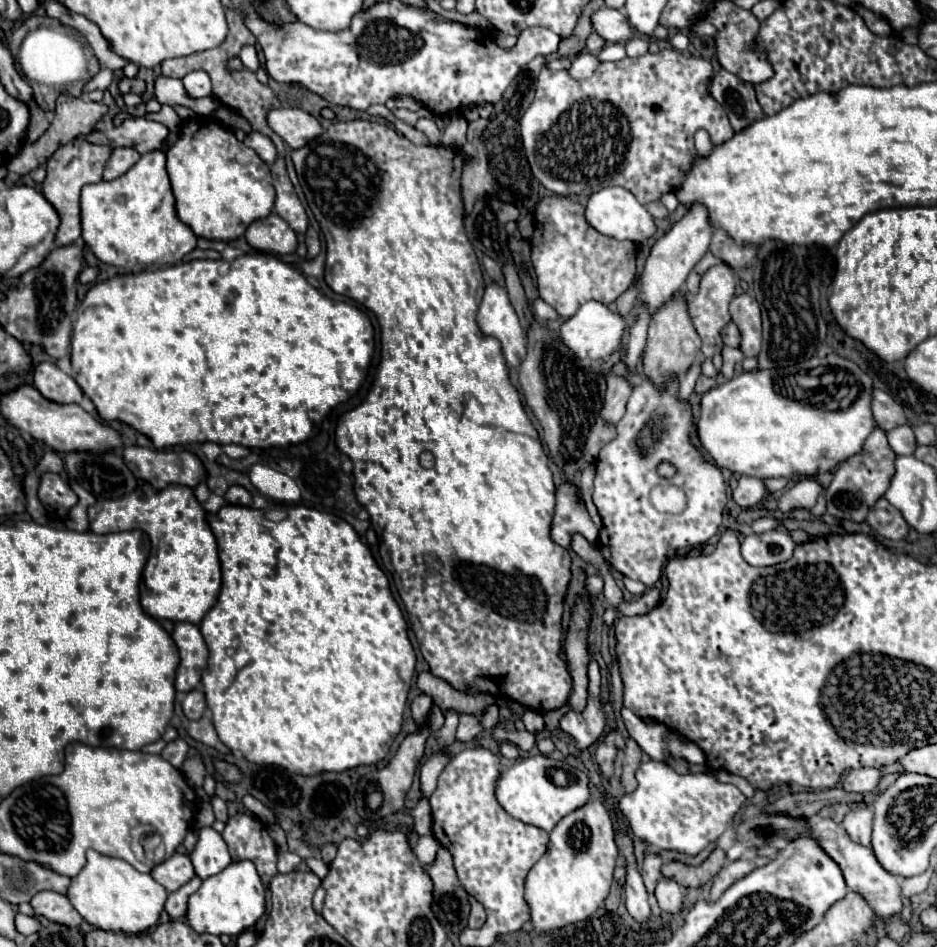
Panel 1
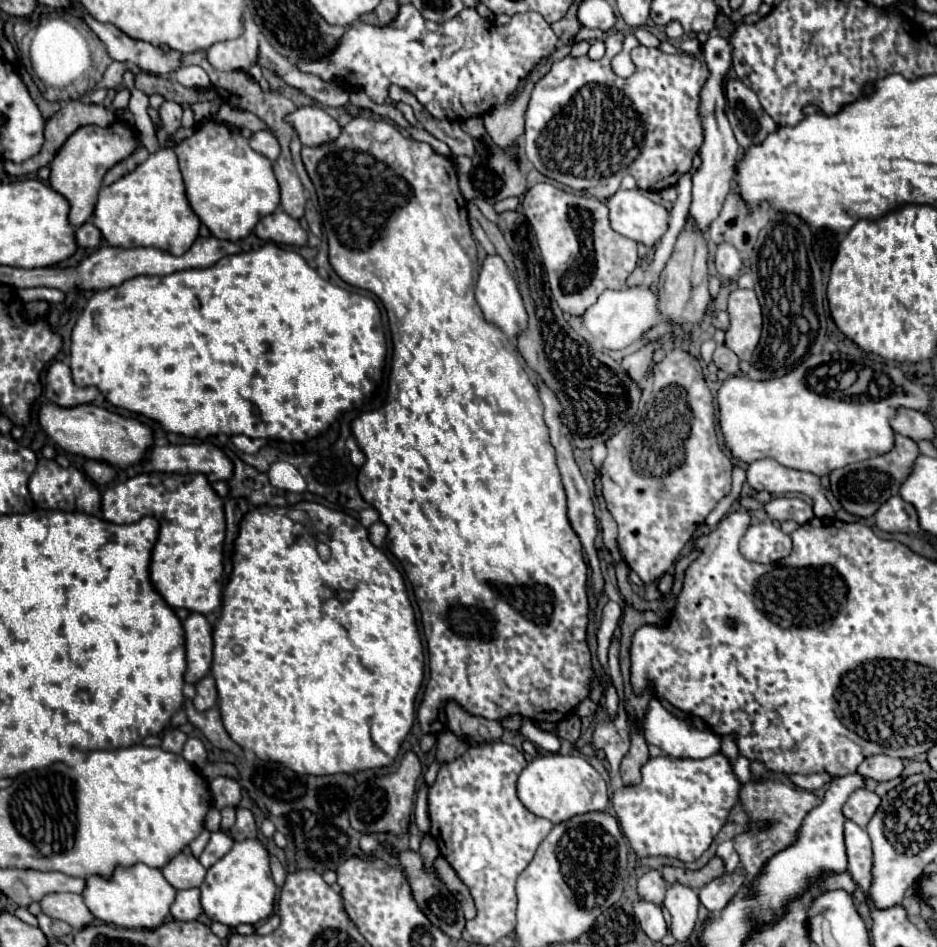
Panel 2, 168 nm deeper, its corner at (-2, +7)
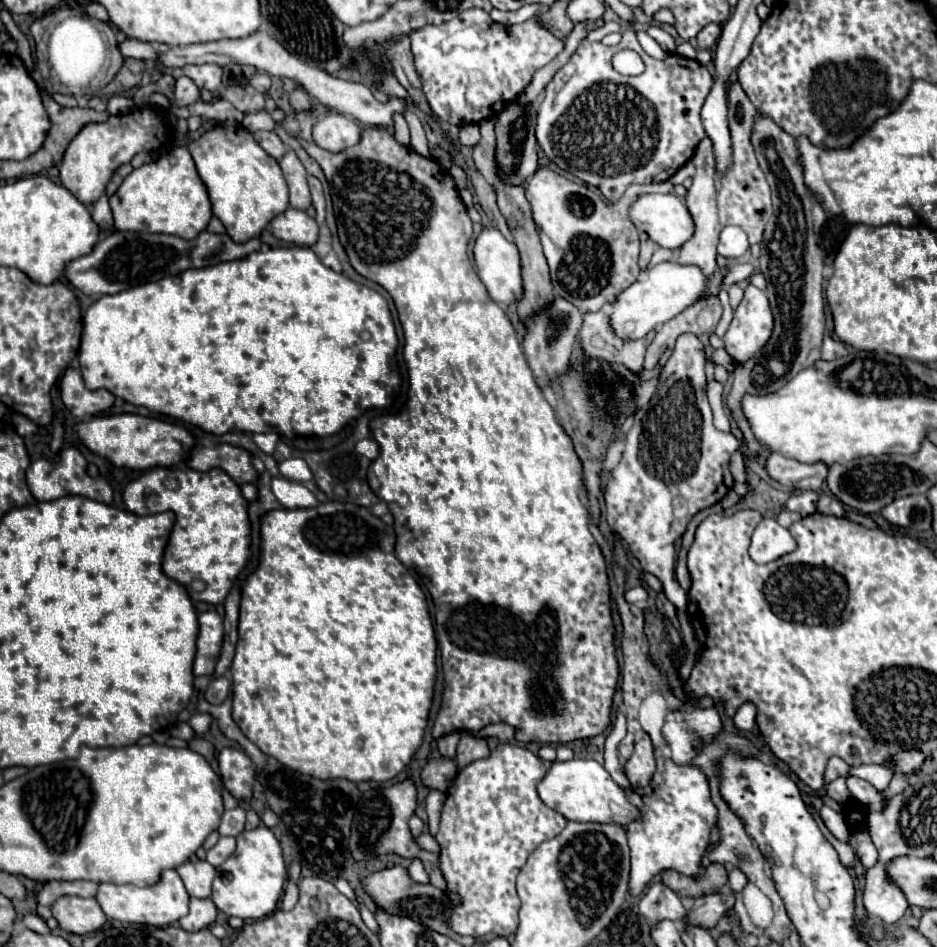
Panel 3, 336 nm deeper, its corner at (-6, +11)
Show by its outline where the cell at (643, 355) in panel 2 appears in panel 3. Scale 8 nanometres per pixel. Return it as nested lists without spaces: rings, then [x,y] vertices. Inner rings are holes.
[[[707,296],[707,298],[701,298],[699,302],[695,302],[693,306],[689,306],[687,310],[683,310],[679,316],[665,322],[657,330],[657,336],[651,342],[651,346],[647,348],[645,368],[647,370],[655,368],[661,354],[667,348],[673,348],[677,336],[681,336],[683,332],[693,332],[697,336],[711,334],[715,330],[717,322],[719,322],[719,318],[721,318],[721,302],[719,302],[719,298],[717,296]]]

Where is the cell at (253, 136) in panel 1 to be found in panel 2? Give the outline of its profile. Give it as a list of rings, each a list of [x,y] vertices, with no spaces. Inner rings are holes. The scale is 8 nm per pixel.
[[[259,130],[259,132],[251,134],[249,144],[251,144],[253,150],[257,150],[263,156],[267,156],[271,162],[275,162],[277,156],[279,156],[279,152],[281,152],[277,138],[269,130]]]

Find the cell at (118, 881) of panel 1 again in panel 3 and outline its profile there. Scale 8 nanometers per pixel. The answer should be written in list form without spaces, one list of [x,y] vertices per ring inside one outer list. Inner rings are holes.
[[[165,870],[163,878],[155,886],[145,886],[145,888],[139,888],[135,884],[121,884],[121,886],[99,884],[97,902],[101,910],[107,914],[107,918],[129,922],[129,924],[149,924],[149,926],[159,926],[159,928],[177,922],[189,910],[189,894],[177,870]]]

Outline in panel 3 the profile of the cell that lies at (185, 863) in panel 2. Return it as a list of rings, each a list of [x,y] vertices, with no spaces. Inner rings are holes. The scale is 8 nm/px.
[[[189,858],[185,864],[177,868],[189,896],[193,898],[209,898],[211,896],[211,882],[215,878],[215,868],[199,858]]]

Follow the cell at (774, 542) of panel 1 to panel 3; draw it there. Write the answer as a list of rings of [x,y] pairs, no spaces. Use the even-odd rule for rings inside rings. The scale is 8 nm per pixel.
[[[763,518],[755,528],[749,554],[757,564],[767,564],[781,558],[783,554],[793,552],[795,548],[797,542],[787,528],[783,528],[773,518]]]

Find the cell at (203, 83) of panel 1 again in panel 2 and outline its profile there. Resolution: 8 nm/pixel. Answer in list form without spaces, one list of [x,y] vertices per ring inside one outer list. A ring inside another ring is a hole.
[[[185,66],[175,72],[175,78],[179,84],[187,88],[211,88],[211,82],[207,78],[207,72],[201,66]]]

